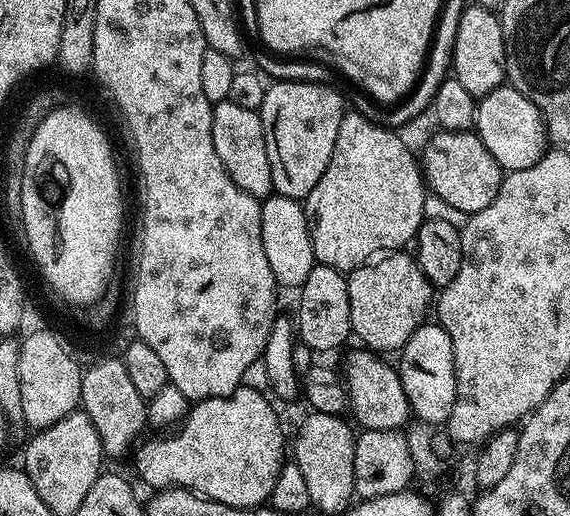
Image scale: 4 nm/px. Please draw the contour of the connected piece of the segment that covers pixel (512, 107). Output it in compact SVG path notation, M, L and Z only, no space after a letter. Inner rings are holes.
M509 85L492 89L492 93L477 100L474 127L484 141L488 153L496 157L496 161L506 173L536 165L536 161L540 161L548 150L548 136L540 109L536 109L536 105L528 101L528 97L524 97Z

